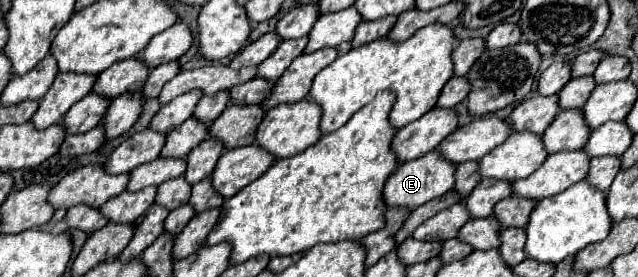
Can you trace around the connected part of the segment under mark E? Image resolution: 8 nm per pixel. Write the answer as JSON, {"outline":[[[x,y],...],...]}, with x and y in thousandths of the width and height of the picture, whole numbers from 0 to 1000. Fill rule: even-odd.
{"outline":[[[676,545],[657,574],[647,574],[647,581],[629,588],[603,653],[600,726],[607,747],[635,747],[635,755],[647,762],[650,747],[701,697],[710,675],[710,617],[713,617],[713,596],[691,574],[685,545]]]}

